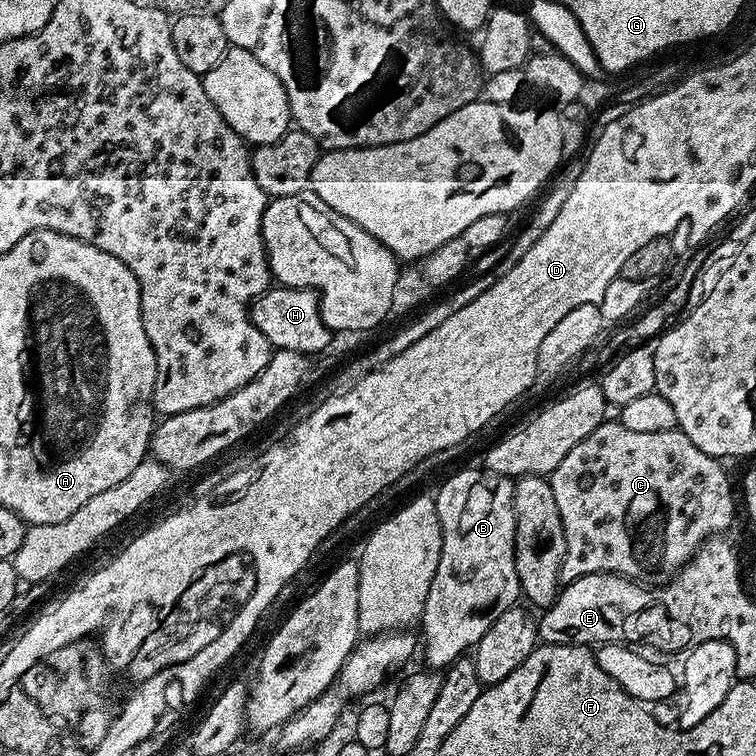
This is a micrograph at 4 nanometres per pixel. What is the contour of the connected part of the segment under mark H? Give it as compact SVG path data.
M269 287L263 296L256 297L250 311L258 330L266 334L276 350L288 348L291 352L313 354L322 351L334 339L320 313L320 297L311 288Z

